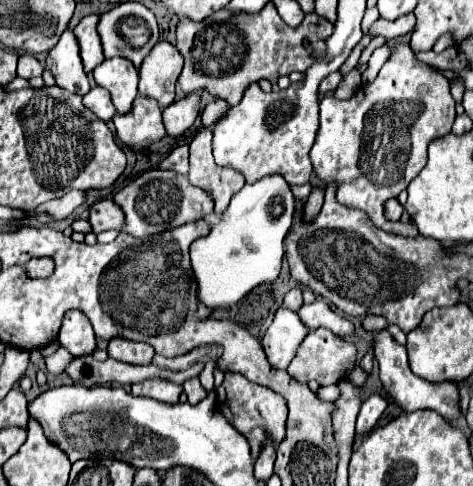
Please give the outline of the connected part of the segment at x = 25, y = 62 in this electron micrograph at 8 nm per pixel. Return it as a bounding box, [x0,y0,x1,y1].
[18,54,44,78]

